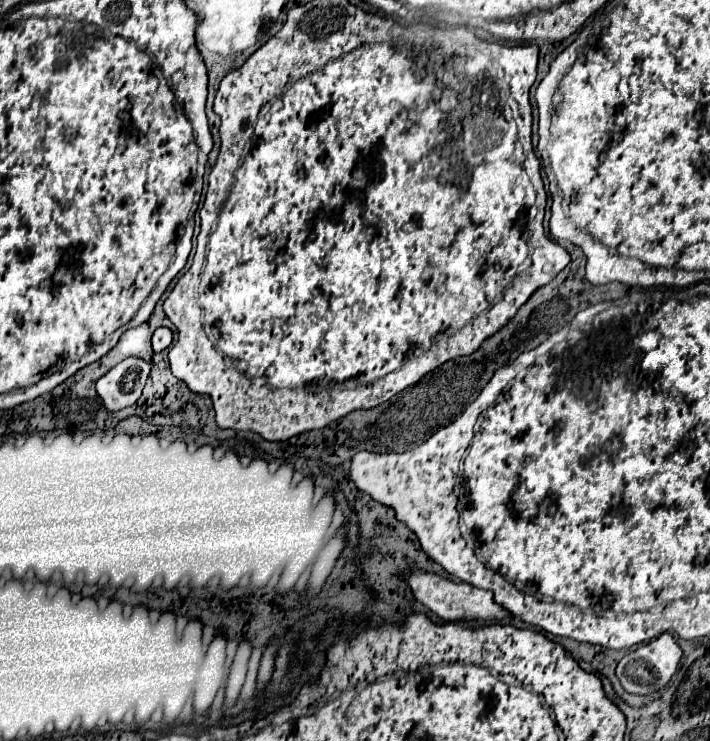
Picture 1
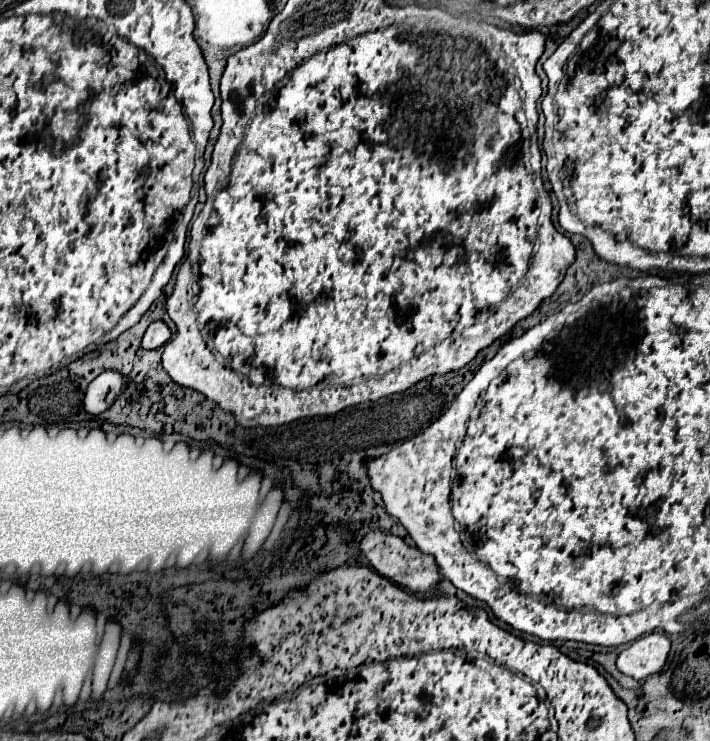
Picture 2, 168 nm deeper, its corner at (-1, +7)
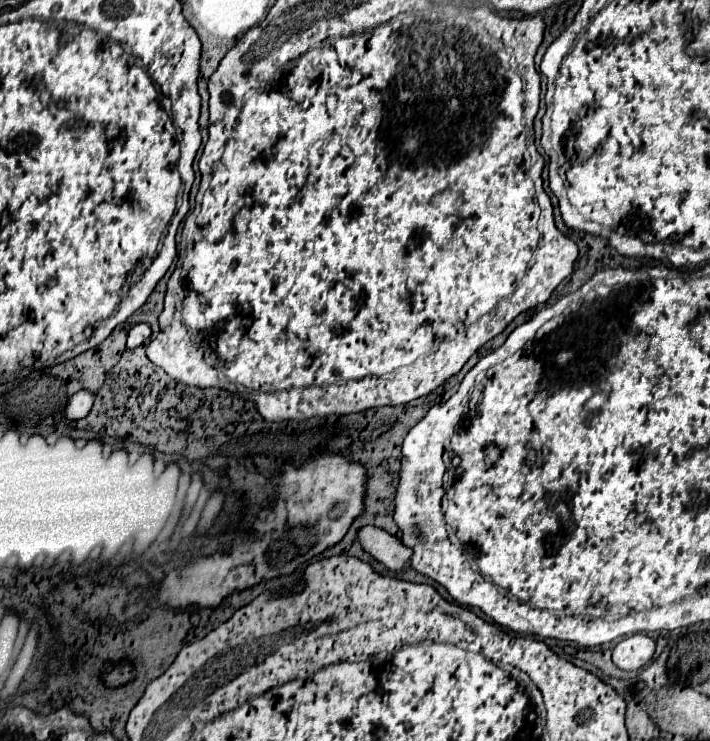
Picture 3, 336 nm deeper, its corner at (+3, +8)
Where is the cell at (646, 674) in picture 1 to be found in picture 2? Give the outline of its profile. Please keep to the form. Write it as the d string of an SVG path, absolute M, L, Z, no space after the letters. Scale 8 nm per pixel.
M650 633L636 639L618 655L618 669L634 679L644 679L658 673L668 657L670 639L662 633Z

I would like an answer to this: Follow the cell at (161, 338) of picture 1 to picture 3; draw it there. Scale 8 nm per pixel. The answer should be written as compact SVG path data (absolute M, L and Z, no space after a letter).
M136 324L128 332L128 344L126 346L130 350L134 350L134 348L142 346L146 340L150 340L150 336L152 336L152 328L148 324Z

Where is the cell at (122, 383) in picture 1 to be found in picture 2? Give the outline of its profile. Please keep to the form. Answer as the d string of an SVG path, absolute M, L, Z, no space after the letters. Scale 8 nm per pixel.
M116 371L100 373L86 389L84 411L90 415L104 413L114 403L114 399L122 391L122 387L124 387L124 377L120 373L116 373Z

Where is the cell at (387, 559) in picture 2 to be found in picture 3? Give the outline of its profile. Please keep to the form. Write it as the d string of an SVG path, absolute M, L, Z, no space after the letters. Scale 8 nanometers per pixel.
M364 526L358 532L358 542L372 558L376 558L380 564L384 564L390 572L402 572L406 566L410 566L412 550L404 546L396 536L390 532L376 528L376 526Z

